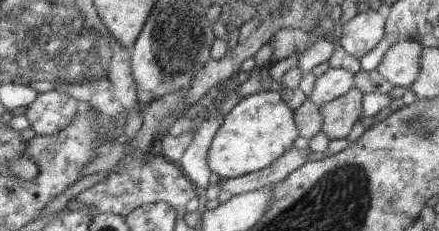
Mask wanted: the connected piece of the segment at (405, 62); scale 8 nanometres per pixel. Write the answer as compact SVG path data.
M418 41L393 42L381 57L376 71L392 87L409 89L419 74L421 48L422 45Z

